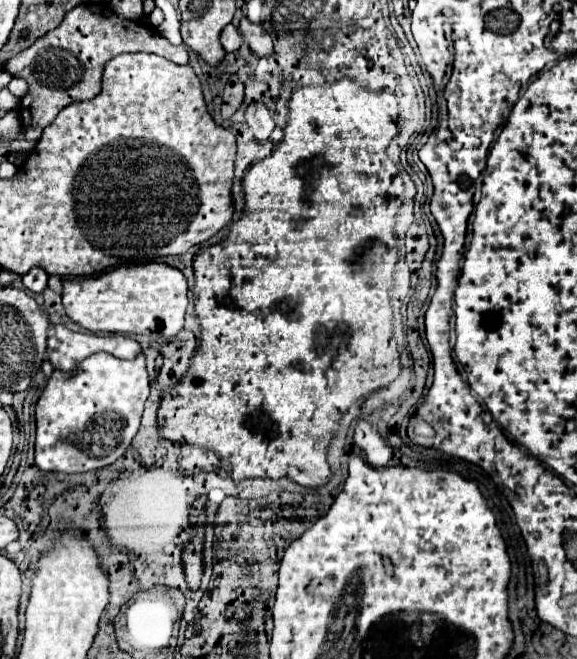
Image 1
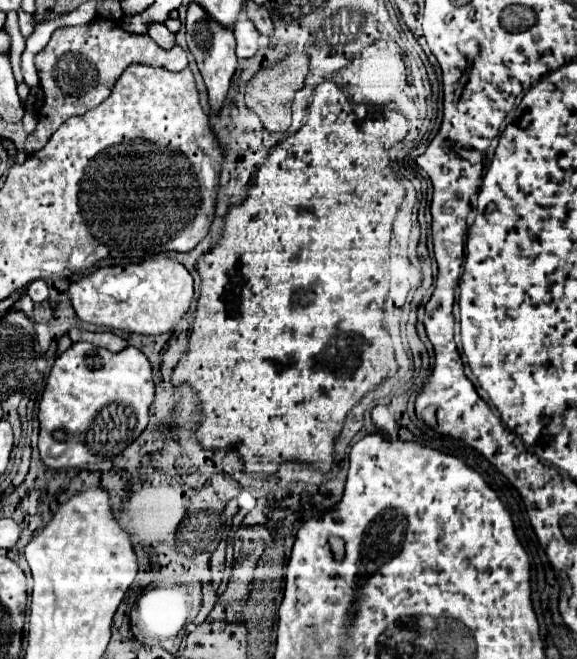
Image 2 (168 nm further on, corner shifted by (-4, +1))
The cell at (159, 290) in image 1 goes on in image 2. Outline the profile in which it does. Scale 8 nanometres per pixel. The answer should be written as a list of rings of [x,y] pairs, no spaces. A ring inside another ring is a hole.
[[[144,259],[140,263],[100,267],[92,275],[70,283],[70,301],[76,315],[92,325],[160,335],[176,327],[176,323],[190,309],[194,287],[192,275],[176,259]]]

